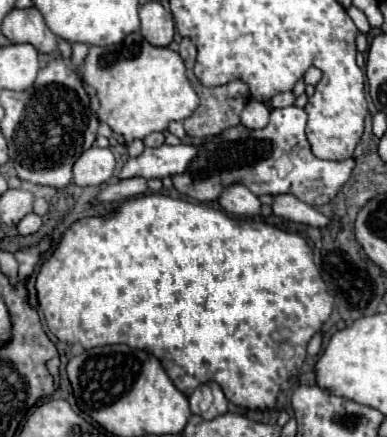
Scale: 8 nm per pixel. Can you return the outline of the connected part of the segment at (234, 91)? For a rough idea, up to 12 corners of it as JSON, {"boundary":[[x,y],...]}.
{"boundary":[[182,39],[178,53],[200,97],[182,121],[190,137],[212,137],[240,125],[248,85],[202,87],[192,73],[196,47]]}

